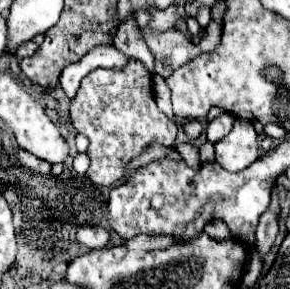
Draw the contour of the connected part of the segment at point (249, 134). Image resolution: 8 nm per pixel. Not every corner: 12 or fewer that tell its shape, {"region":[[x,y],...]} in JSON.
{"region":[[235,121],[215,143],[215,161],[241,171],[259,157],[251,123]]}

